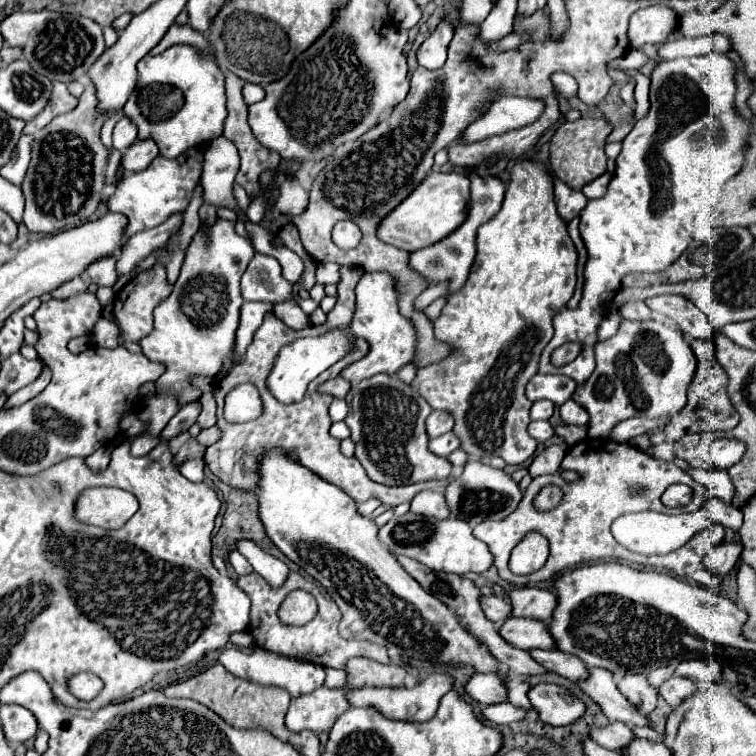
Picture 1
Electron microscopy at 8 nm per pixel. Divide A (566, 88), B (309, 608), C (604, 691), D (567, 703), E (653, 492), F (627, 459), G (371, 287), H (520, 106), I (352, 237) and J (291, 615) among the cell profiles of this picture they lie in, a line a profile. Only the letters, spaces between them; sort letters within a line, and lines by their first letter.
A
B J
C
D
E F
G
H
I

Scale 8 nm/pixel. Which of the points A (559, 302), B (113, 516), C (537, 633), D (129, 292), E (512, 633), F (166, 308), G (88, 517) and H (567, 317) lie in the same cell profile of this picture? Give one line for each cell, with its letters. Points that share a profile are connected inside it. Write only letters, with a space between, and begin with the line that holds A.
A
B G
C E
D
F
H

